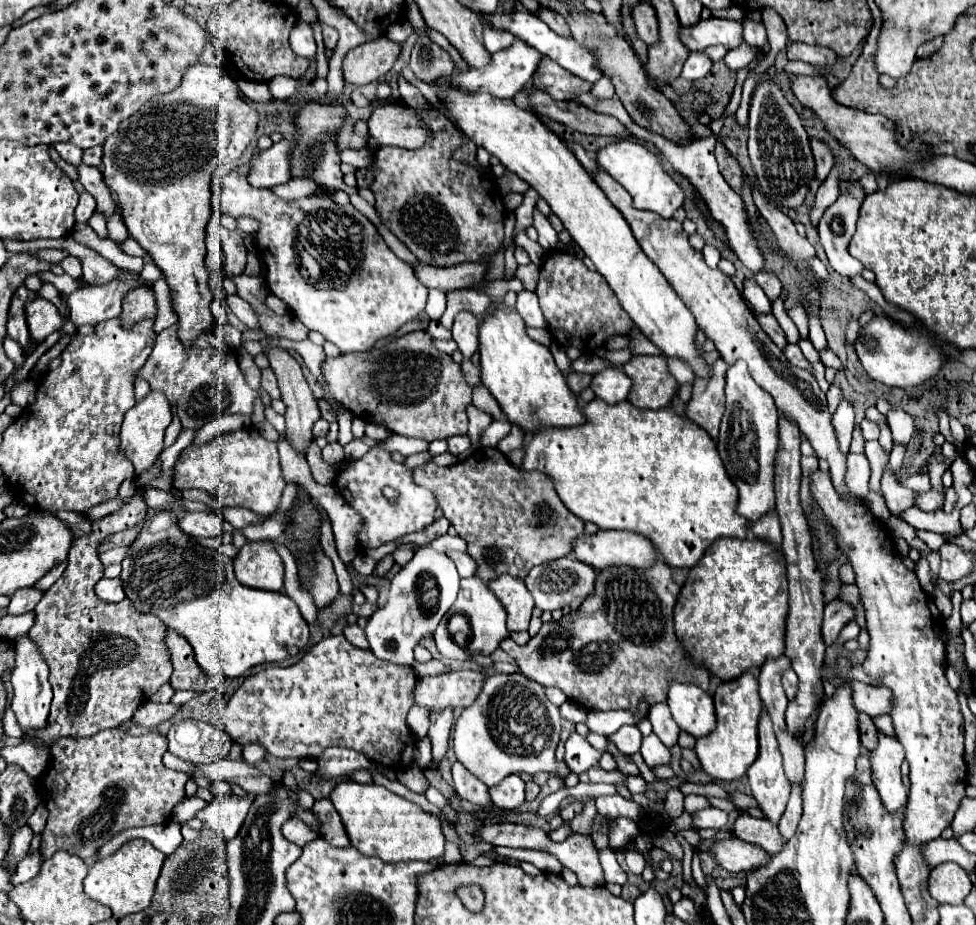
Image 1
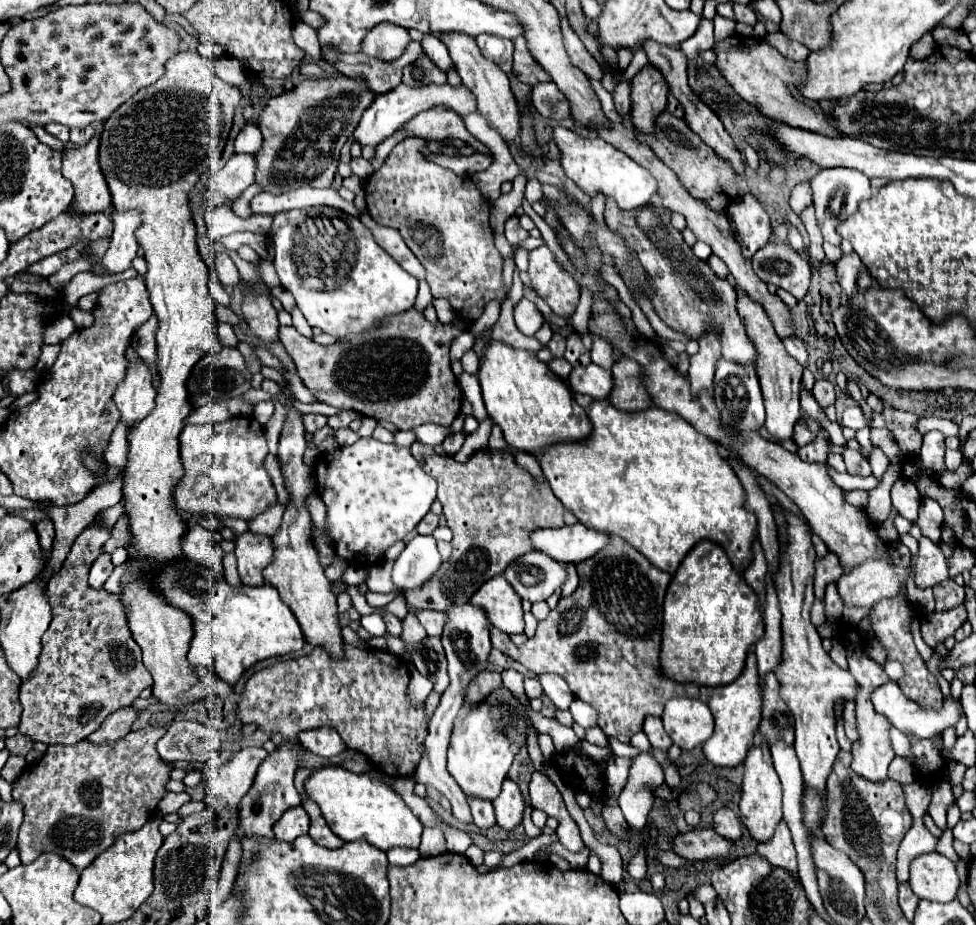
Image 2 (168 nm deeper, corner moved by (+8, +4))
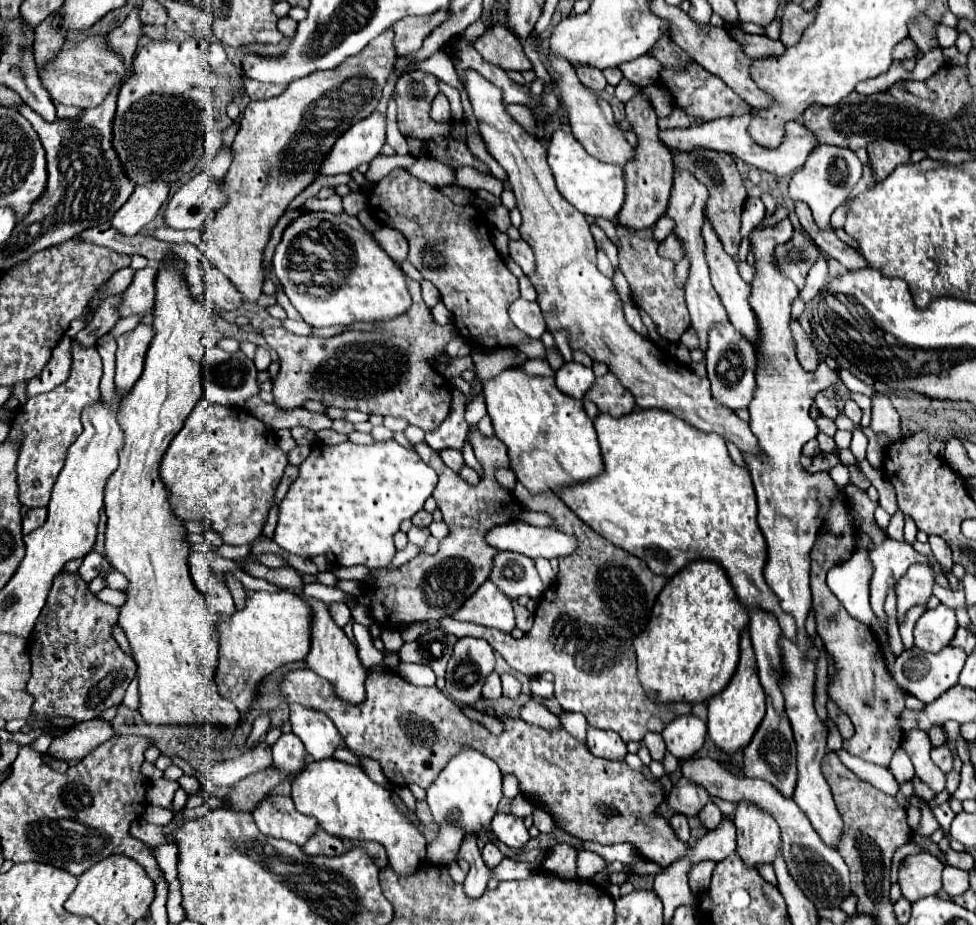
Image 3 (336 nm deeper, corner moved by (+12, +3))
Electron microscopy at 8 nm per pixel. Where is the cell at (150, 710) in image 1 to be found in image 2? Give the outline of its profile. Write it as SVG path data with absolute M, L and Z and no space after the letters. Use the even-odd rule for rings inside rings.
M131 706L119 708L117 712L113 712L109 718L105 718L105 722L101 724L101 730L95 730L93 734L89 734L89 742L95 744L105 744L105 742L115 742L119 738L123 738L125 734L129 734L131 724L137 716L137 710L133 710Z

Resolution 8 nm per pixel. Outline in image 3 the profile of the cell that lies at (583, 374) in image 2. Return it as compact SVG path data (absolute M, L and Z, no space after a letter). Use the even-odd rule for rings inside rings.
M565 363L557 373L555 373L555 381L557 387L573 397L573 399L583 399L585 393L591 389L591 385L595 383L595 375L591 367L583 367L579 363Z

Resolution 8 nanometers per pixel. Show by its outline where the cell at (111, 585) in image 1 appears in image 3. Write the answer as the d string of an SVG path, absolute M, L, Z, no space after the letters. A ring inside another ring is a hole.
M91 551L91 553L83 559L83 563L81 563L81 567L79 567L79 575L83 577L85 583L91 583L95 577L99 577L101 563L103 563L103 555L99 555L99 553L95 553L95 551Z

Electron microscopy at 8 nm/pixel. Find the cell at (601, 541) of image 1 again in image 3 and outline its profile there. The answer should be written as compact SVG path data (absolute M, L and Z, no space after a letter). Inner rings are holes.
M507 523L489 531L489 545L501 551L515 551L531 559L567 557L577 549L577 539L555 527L533 527L525 523Z

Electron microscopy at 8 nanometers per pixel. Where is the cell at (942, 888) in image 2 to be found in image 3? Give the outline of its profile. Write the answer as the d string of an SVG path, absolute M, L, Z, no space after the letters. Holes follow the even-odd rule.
M917 853L905 857L899 869L899 885L903 897L913 903L923 897L937 895L941 891L943 867L945 865L929 853Z

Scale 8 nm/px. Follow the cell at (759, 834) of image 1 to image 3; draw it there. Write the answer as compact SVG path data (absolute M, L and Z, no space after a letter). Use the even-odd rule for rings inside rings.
M707 803L707 805L703 807L703 811L699 813L699 819L701 819L701 823L705 825L705 829L713 831L713 829L723 821L723 815L721 815L721 811L717 809L717 805Z

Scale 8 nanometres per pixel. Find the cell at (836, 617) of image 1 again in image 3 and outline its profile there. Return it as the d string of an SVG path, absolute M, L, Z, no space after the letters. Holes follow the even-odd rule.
M885 539L881 545L869 549L867 553L871 565L873 565L873 577L869 583L871 589L871 607L879 615L879 619L885 625L885 613L883 613L883 603L885 597L891 589L895 589L897 581L905 575L905 571L913 563L927 563L923 555L919 555L909 543L905 541L893 541Z

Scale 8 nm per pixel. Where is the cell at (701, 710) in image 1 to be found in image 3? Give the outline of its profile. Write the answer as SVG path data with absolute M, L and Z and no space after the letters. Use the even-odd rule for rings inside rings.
M693 713L679 715L663 729L661 735L665 739L667 749L677 759L689 759L703 747L707 735L707 723Z

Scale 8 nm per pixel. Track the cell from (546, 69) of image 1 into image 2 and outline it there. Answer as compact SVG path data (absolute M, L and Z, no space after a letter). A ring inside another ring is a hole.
M515 38L515 54L513 54L513 74L529 84L535 86L537 82L545 82L549 80L549 74L545 74L545 70L535 62L535 58L531 56L531 52L525 46L525 38Z

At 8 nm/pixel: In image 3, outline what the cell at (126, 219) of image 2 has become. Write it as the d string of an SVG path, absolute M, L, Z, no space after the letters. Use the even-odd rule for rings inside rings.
M151 181L147 185L135 187L129 201L113 215L111 225L121 235L127 237L137 235L147 223L151 223L157 217L167 195L169 195L169 187L161 181Z

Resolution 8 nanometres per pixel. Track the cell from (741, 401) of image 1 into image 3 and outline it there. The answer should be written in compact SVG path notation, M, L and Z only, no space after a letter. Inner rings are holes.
M725 323L725 327L713 327L709 333L709 349L705 353L705 361L713 399L731 411L749 409L755 393L755 351L749 347L749 341L741 339L741 333L731 323Z

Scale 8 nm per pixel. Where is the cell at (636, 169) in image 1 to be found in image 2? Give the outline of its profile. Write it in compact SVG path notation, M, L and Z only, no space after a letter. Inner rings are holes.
M557 126L553 130L553 140L561 152L561 166L565 176L573 180L589 198L603 194L605 198L613 198L619 210L635 210L647 206L649 198L657 192L655 178L643 166L631 160L625 152L607 144L595 132L587 136L579 136L563 126Z

